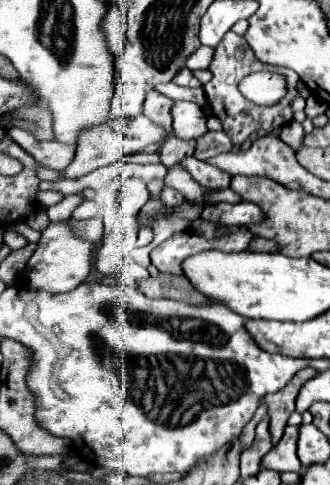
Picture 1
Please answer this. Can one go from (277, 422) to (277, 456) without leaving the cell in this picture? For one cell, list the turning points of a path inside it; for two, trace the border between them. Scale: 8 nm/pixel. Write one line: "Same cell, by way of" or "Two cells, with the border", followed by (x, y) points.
Two cells, with the border (273, 446), (276, 446), (280, 442), (280, 439), (283, 437), (285, 428), (287, 427), (287, 424)

